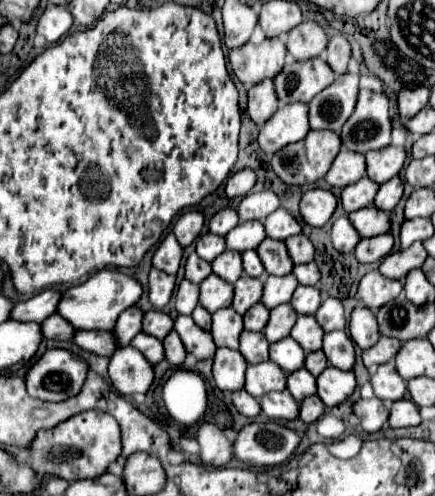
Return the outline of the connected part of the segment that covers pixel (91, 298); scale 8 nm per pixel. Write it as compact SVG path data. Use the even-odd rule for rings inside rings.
M100 269L96 271L88 281L70 287L62 301L58 303L58 313L68 319L76 329L114 329L116 319L122 311L126 311L128 307L136 305L138 299L142 297L142 285L140 281L136 281L130 275L124 275L120 271L112 271L112 269Z

